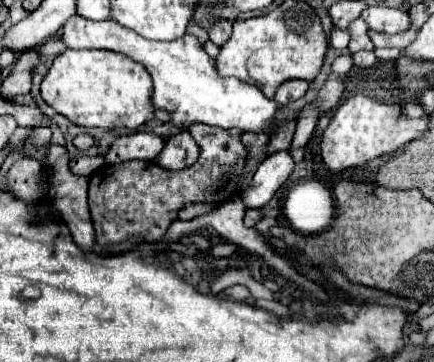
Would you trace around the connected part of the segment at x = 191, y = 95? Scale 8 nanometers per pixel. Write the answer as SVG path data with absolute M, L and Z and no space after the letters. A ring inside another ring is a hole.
M73 16L63 26L61 40L67 44L67 48L111 50L143 64L153 78L155 108L167 110L175 126L187 128L199 122L219 128L239 128L241 132L269 132L279 124L275 120L277 102L265 98L261 90L251 84L243 84L237 78L219 76L215 70L215 60L191 34L183 34L181 38L171 42L153 42L135 34L133 30L119 26L113 20L93 22L81 16Z

